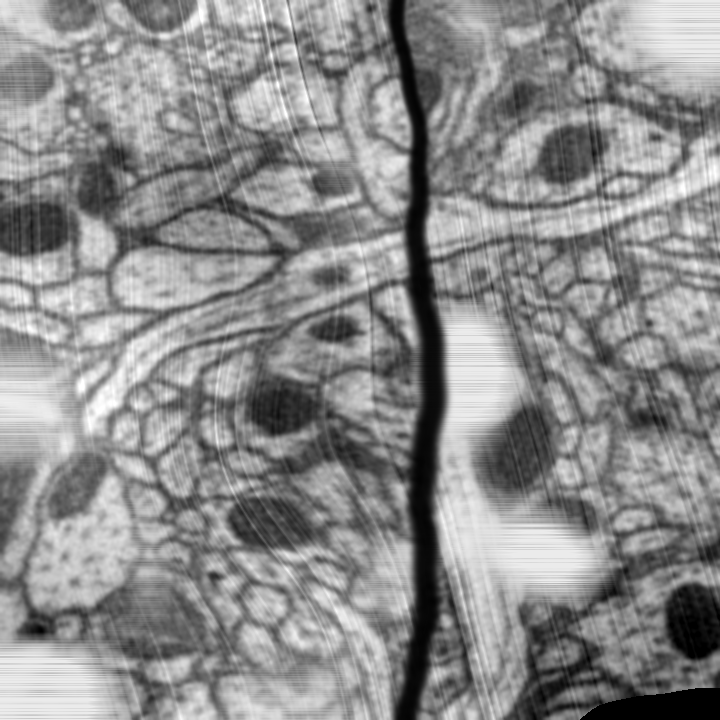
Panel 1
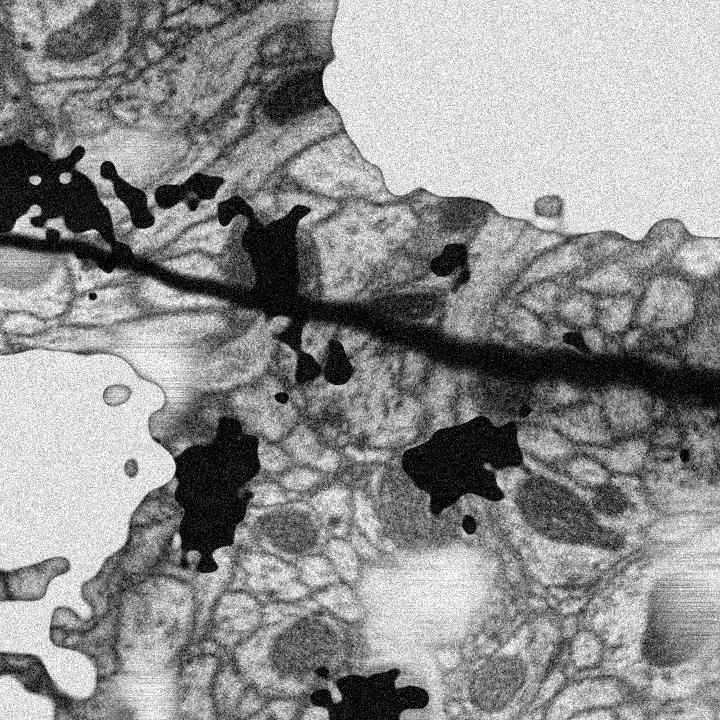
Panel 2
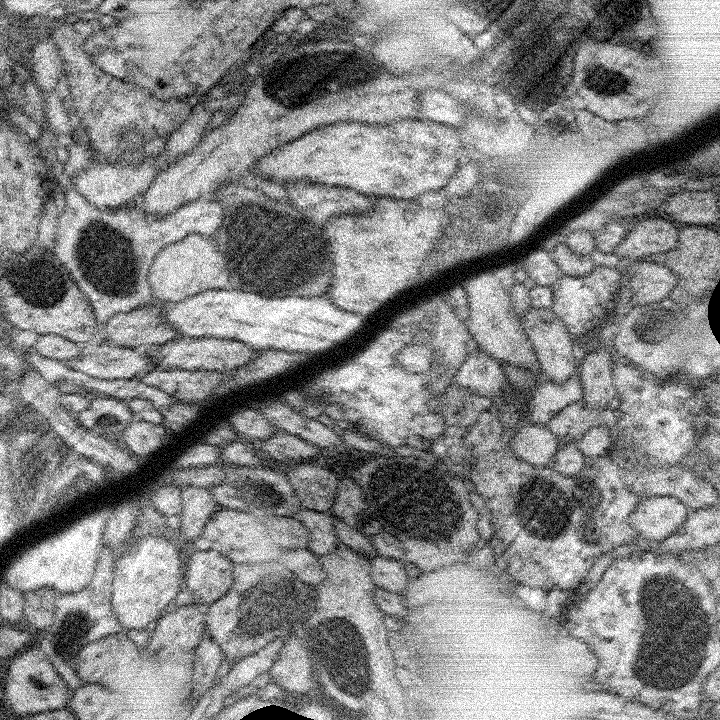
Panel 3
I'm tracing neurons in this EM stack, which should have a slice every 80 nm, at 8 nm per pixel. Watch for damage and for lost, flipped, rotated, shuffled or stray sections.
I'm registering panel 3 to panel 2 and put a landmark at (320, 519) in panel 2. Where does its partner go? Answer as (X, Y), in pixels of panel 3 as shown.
(297, 486)

